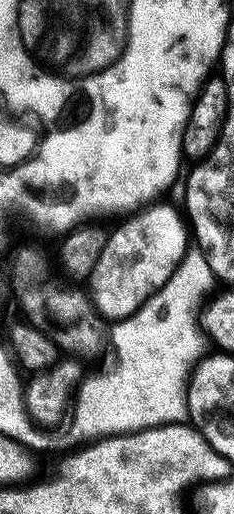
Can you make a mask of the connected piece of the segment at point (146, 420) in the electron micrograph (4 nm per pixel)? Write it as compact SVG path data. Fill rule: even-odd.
M190 247L186 249L179 267L175 267L171 279L163 283L160 291L152 293L129 317L120 318L114 324L117 325L114 329L112 326L111 345L117 348L117 366L106 373L97 373L94 377L86 376L71 405L73 426L69 433L75 440L81 441L77 443L92 443L103 437L138 433L140 429L155 429L158 425L180 425L188 418L189 378L206 352L205 341L207 345L207 337L199 318L207 298L214 292L213 285L215 286L215 278L205 254L196 247Z

